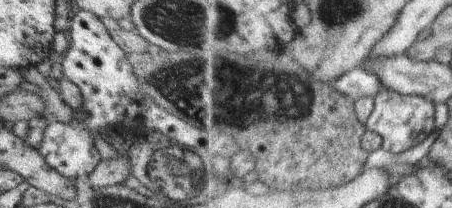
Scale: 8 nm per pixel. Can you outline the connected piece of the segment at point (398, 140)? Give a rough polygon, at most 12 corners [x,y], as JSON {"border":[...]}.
{"border":[[385,89],[367,123],[403,153],[436,131],[428,98]]}

